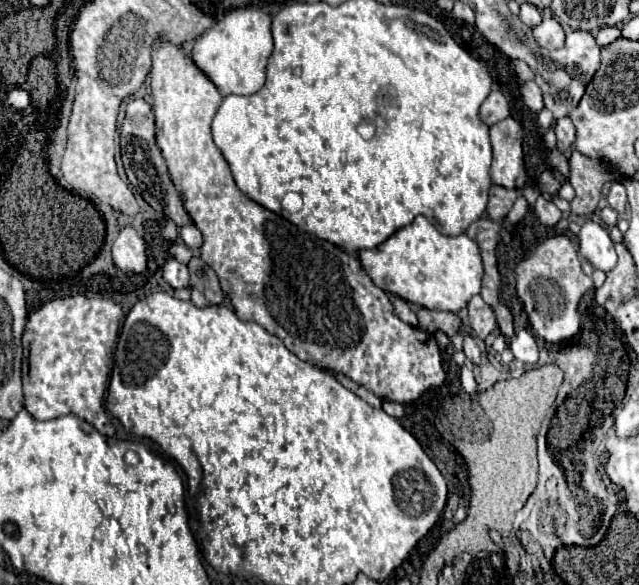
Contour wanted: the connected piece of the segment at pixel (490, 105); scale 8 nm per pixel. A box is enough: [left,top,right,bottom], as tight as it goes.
[479,91,510,125]

